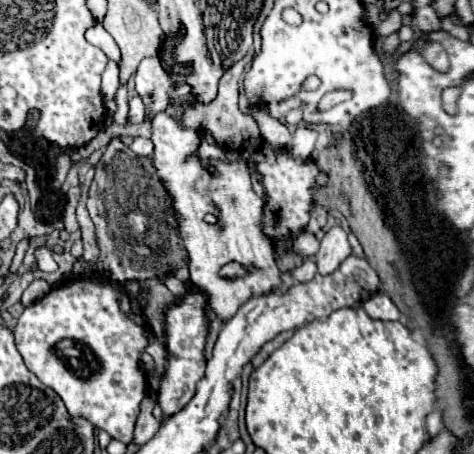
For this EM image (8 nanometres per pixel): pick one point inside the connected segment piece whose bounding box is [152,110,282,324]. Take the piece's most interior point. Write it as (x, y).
(194, 192)

